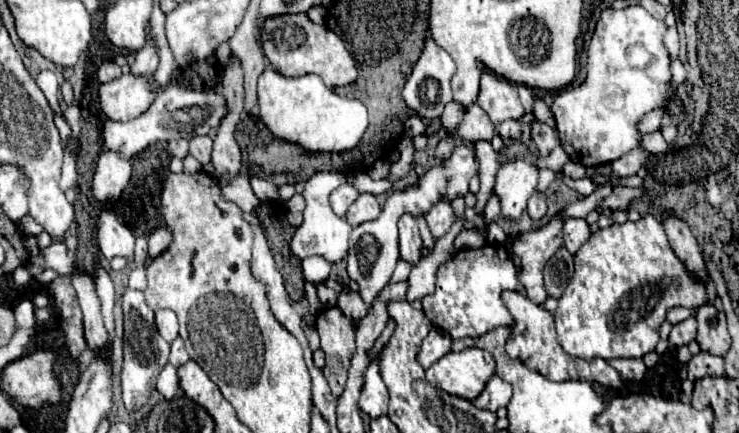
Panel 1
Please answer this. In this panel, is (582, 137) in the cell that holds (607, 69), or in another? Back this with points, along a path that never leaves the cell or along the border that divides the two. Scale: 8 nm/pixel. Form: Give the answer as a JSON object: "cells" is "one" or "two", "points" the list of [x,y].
{"cells":"one","points":[[593,103]]}

